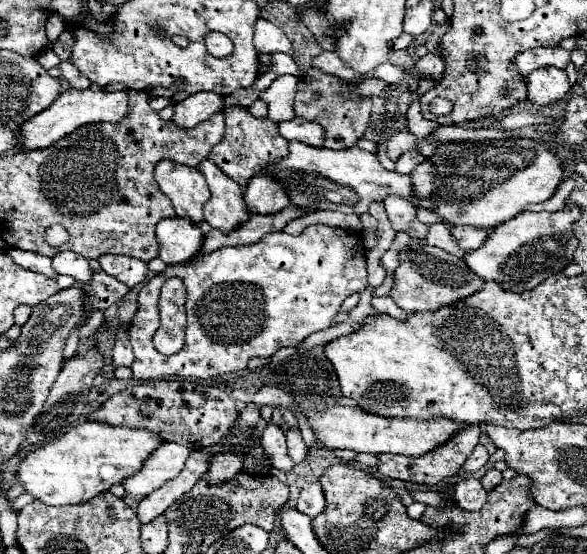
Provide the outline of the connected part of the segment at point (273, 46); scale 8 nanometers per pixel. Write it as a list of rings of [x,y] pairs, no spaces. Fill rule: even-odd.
[[[258,19],[256,21],[256,33],[254,33],[254,47],[258,53],[292,53],[292,43],[286,39],[280,27]]]

